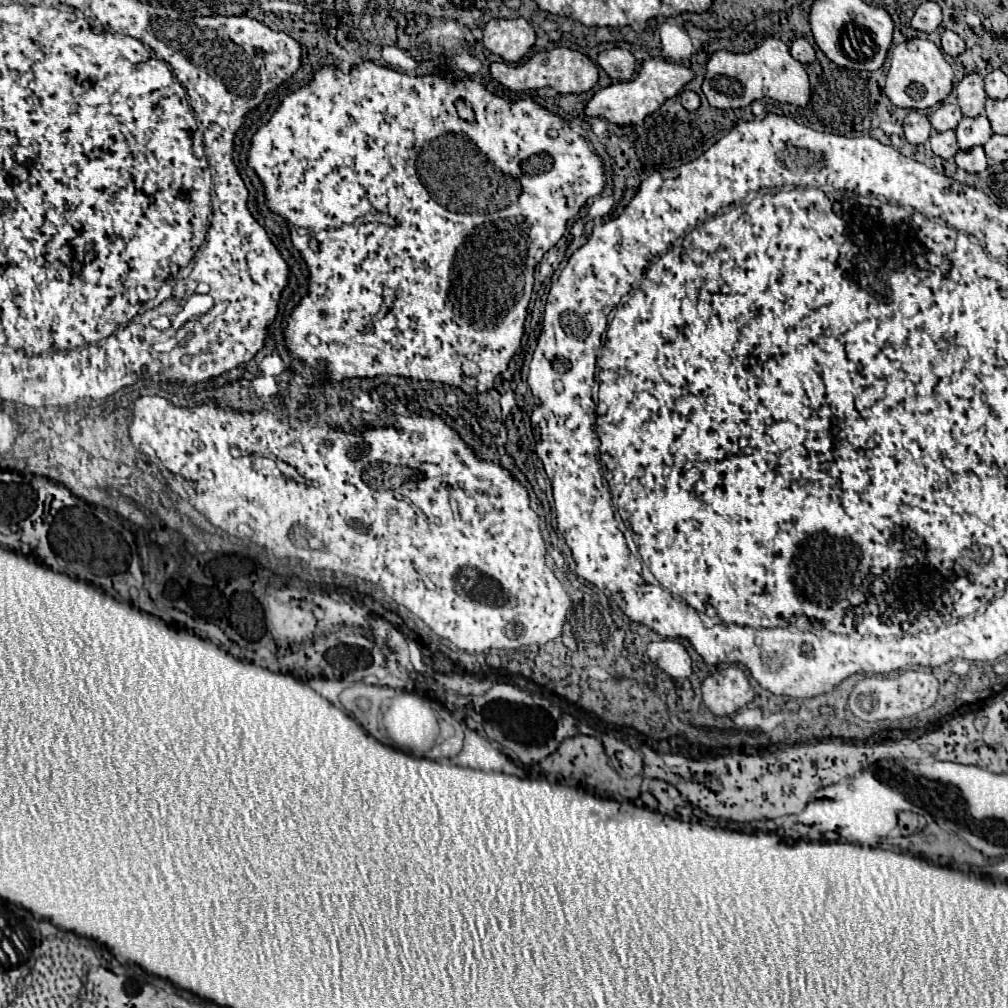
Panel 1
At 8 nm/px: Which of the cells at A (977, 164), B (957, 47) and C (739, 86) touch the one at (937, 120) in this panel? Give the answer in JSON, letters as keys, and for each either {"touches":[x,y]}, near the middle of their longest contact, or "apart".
{"A":"apart","B":"apart","C":"apart"}

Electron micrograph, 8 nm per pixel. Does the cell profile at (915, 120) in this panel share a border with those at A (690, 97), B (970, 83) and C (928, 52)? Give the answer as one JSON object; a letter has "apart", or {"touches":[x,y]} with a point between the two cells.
{"A":"apart","B":"apart","C":{"touches":[918,110]}}

